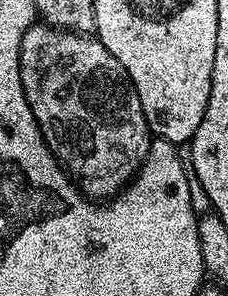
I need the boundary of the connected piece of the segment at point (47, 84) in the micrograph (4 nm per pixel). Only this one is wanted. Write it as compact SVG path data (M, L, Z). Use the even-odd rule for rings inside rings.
M43 22L31 24L22 38L18 79L22 82L26 102L38 122L40 133L44 135L49 153L68 176L78 181L85 197L96 202L107 201L140 171L150 143L142 102L138 102L136 88L122 62L118 62L118 58L114 58L114 54L110 54L110 50L106 50L104 43L95 35L64 32Z

